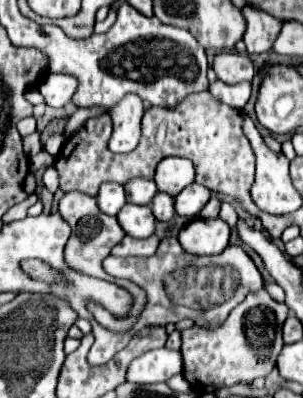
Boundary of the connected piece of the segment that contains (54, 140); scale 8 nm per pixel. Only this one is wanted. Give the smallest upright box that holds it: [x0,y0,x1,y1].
[45,135,65,155]

